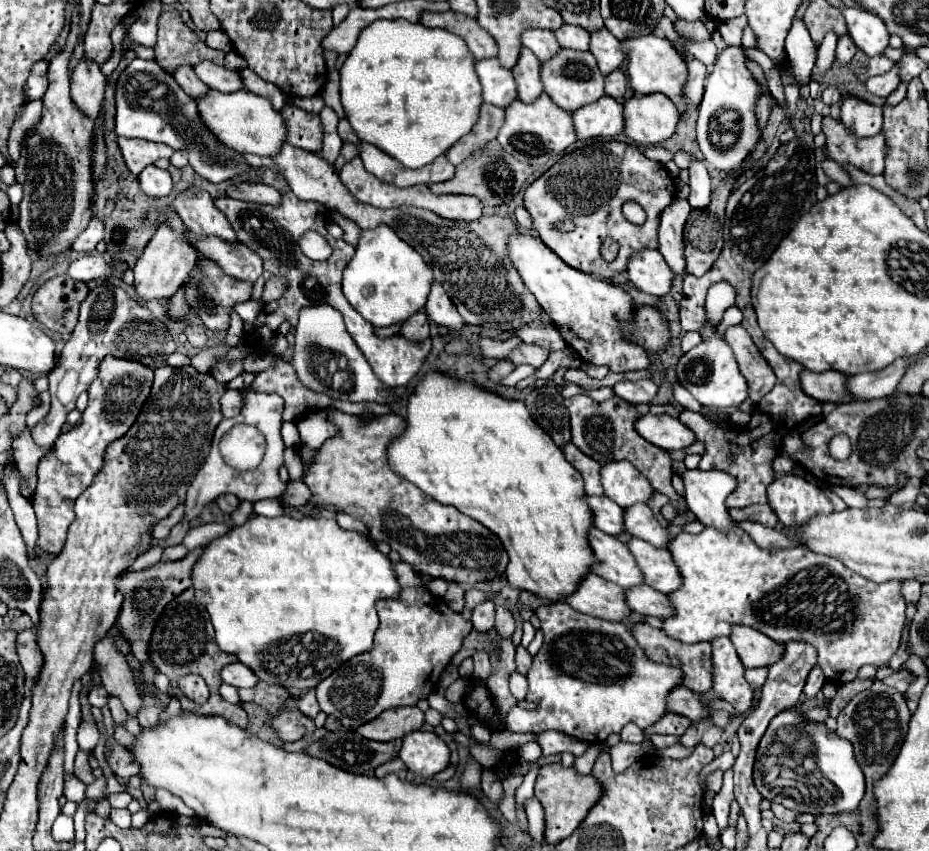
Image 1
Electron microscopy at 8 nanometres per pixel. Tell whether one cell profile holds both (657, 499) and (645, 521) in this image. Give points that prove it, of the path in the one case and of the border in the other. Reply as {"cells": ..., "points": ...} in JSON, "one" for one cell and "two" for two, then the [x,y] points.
{"cells":"two","points":[[648,504],[650,506],[650,509],[654,512],[656,519],[665,528],[668,528]]}

